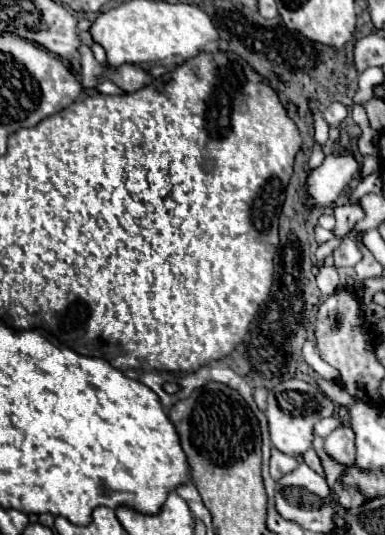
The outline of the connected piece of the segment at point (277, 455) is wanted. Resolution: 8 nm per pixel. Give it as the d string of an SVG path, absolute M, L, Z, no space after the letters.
M273 449L271 451L271 477L277 481L281 479L283 475L291 473L295 467L299 467L299 461L291 455L283 455L281 451Z

